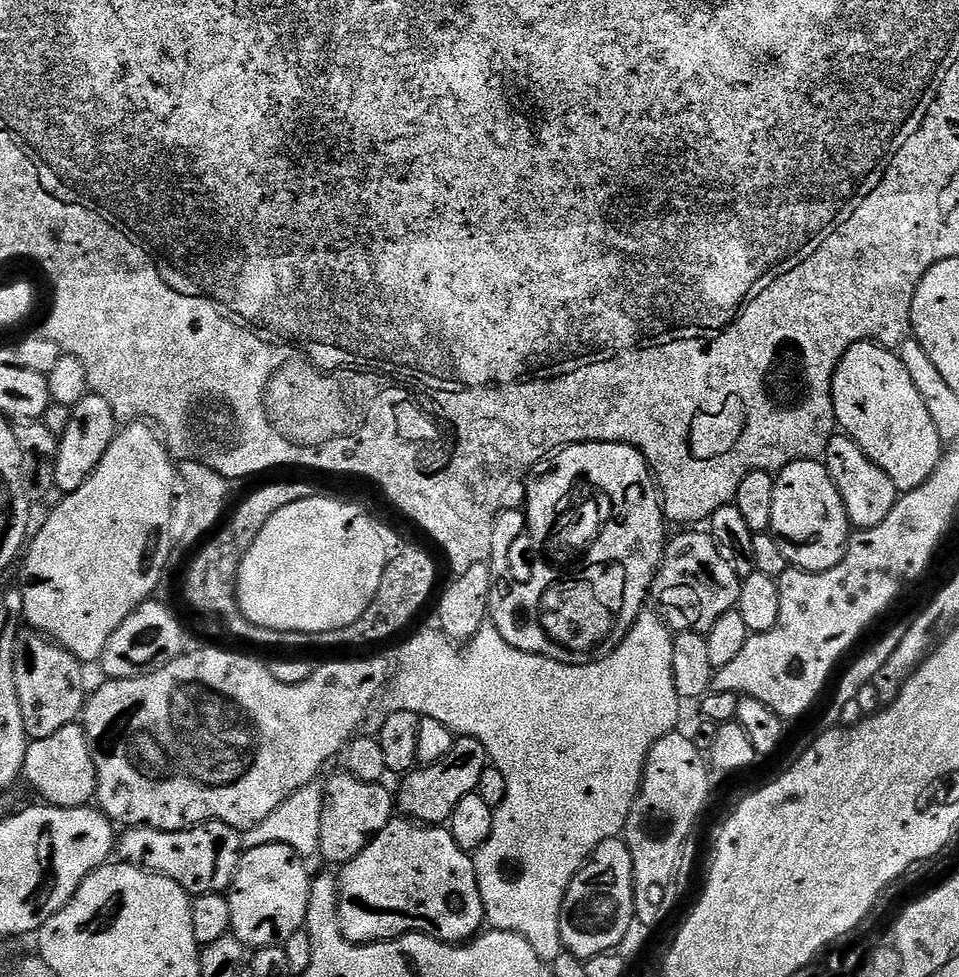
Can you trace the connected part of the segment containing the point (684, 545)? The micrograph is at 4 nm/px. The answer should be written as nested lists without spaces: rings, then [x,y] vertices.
[[[684,530],[681,536],[667,541],[664,561],[656,569],[650,596],[653,601],[656,599],[655,607],[673,629],[707,634],[722,614],[735,609],[742,576],[716,539],[707,531],[700,531],[704,530]]]

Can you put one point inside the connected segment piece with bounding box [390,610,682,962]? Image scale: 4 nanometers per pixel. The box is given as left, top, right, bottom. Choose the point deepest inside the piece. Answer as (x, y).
(571, 740)

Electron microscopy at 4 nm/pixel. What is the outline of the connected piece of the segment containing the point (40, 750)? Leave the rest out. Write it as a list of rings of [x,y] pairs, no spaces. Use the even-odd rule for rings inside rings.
[[[79,723],[62,726],[62,730],[29,743],[23,779],[53,808],[82,808],[93,803],[96,795],[96,767],[88,739]]]

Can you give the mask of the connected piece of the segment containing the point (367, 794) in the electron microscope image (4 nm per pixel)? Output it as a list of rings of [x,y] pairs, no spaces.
[[[347,774],[329,778],[328,784],[323,785],[324,801],[322,802],[319,859],[324,859],[328,864],[336,864],[335,866],[349,864],[358,854],[362,854],[364,847],[394,819],[394,796],[391,791],[387,792],[384,787],[383,783],[362,782]]]

